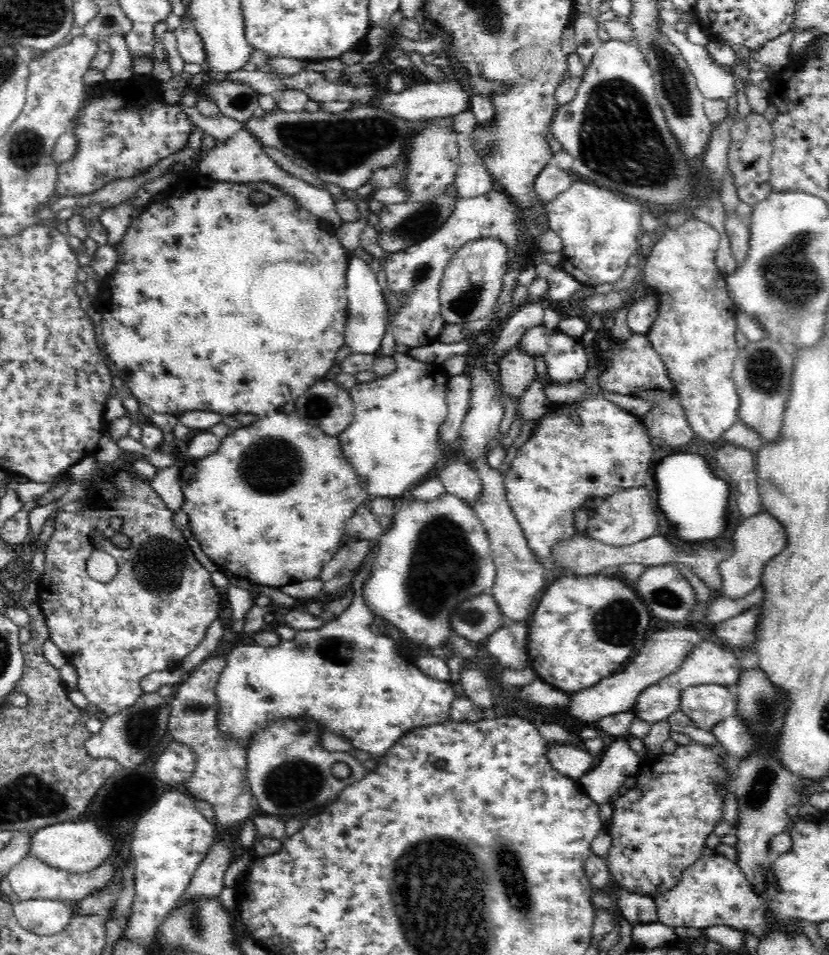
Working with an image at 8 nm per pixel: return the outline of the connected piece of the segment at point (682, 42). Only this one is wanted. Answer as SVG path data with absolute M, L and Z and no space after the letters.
M659 20L659 28L682 53L694 73L702 96L710 100L728 100L736 96L736 83L732 73L714 62L706 46L692 44L686 33L676 30L675 25Z

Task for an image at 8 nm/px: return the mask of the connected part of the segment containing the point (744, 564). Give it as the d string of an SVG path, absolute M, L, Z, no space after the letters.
M758 513L745 518L738 524L734 532L732 554L724 559L719 566L722 577L722 596L739 599L751 593L761 584L762 569L787 545L787 534L784 525L770 513Z

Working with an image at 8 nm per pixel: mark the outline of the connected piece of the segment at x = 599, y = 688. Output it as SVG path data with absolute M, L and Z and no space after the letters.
M676 628L674 630L658 629L657 631L650 631L650 634L646 638L644 645L638 652L634 654L632 659L616 673L603 678L600 683L592 686L592 688L586 688L586 690L570 693L569 702L567 706L567 712L575 719L581 720L584 723L599 721L604 717L615 715L620 712L628 712L634 706L638 696L646 689L660 682L661 678L676 672L680 666L684 664L684 660L688 658L688 654L696 647L696 644L700 644L700 641L708 640L702 639L698 630L692 630L692 628Z

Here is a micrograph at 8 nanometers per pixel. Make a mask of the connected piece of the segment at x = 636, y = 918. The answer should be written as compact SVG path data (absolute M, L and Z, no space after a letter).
M622 887L618 888L616 894L621 916L632 925L657 920L656 902L651 896L634 894Z

